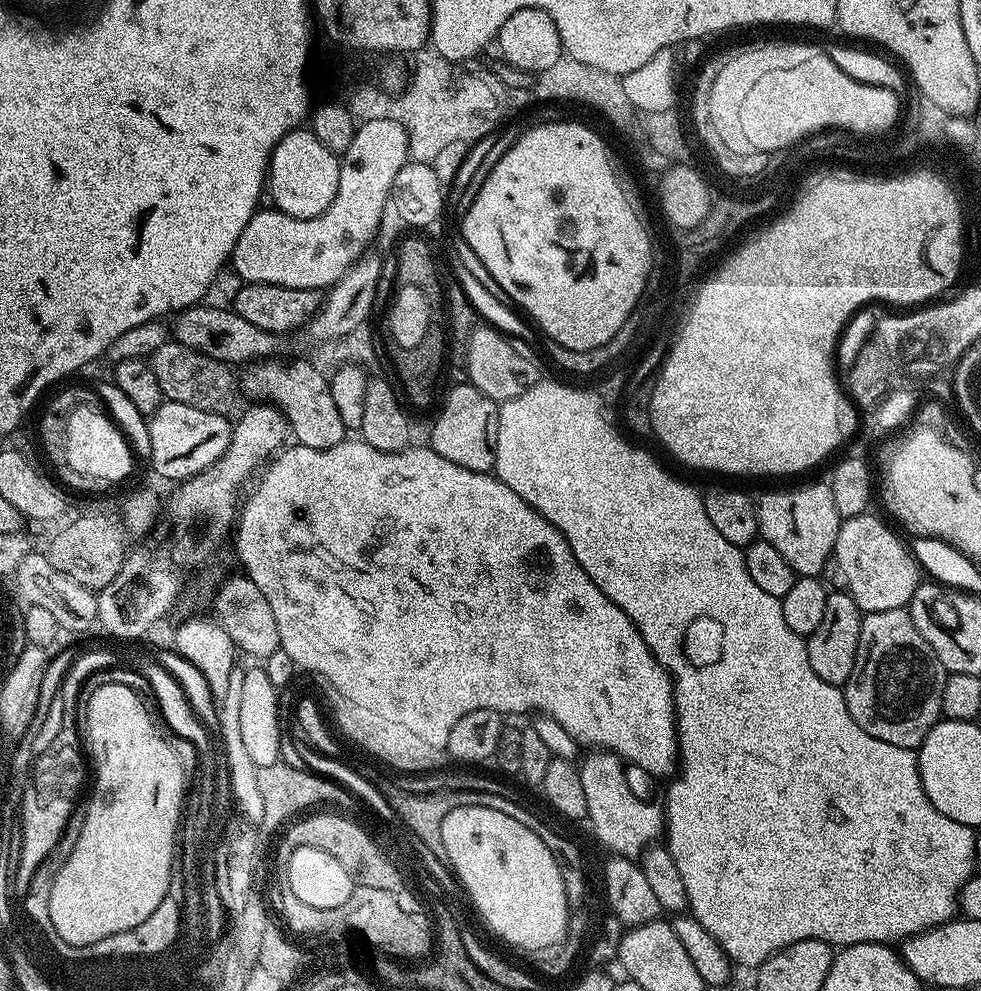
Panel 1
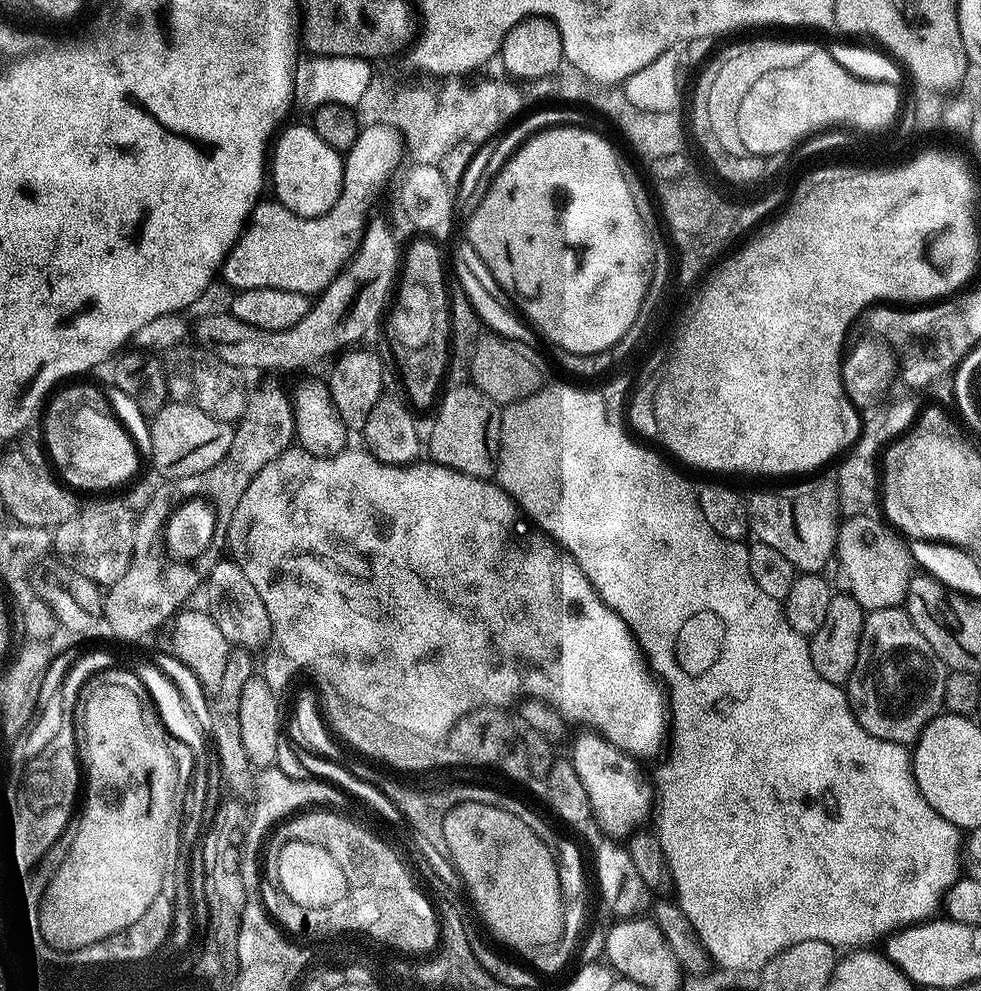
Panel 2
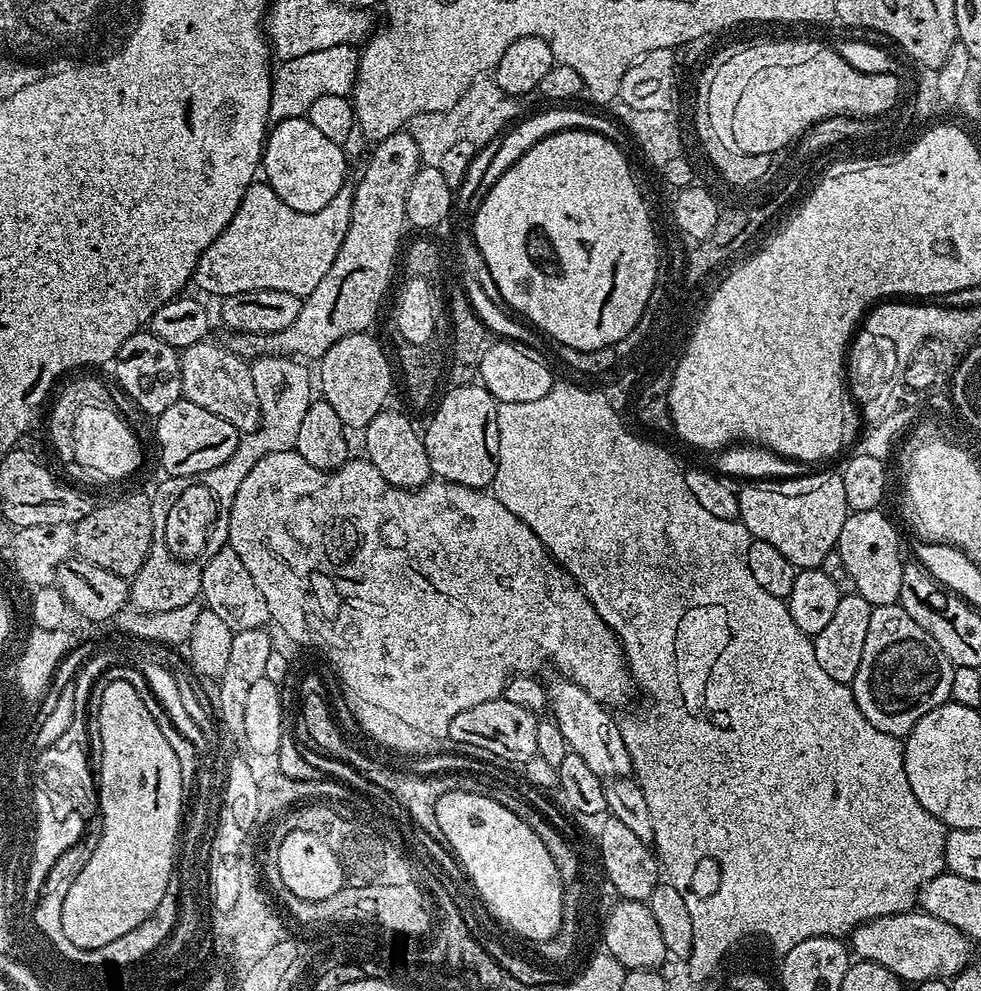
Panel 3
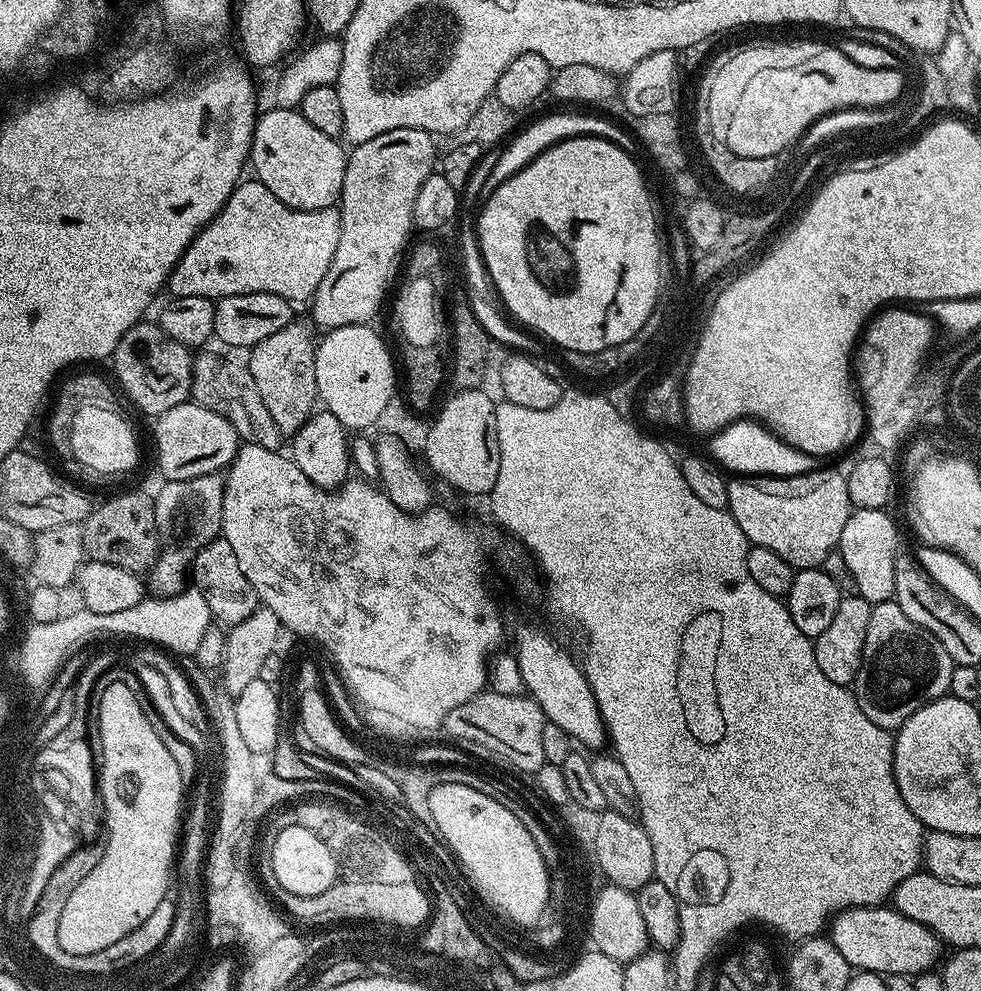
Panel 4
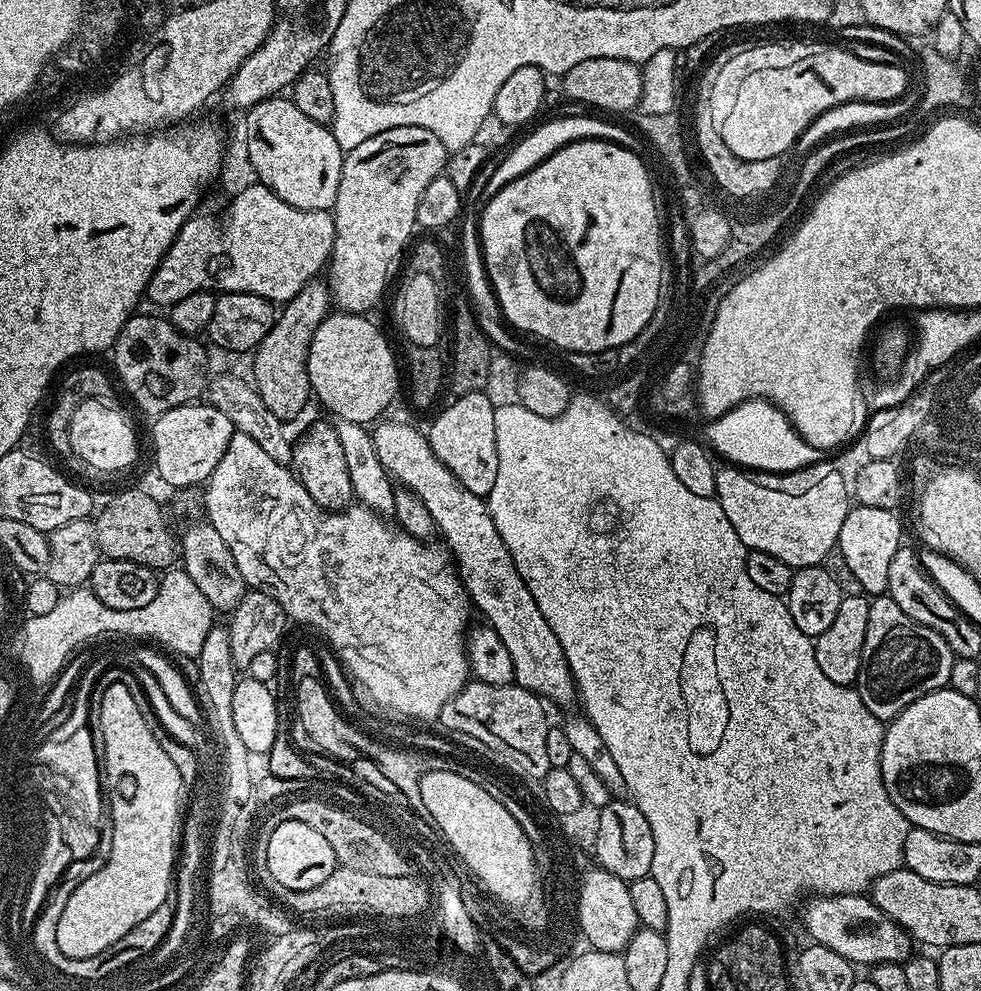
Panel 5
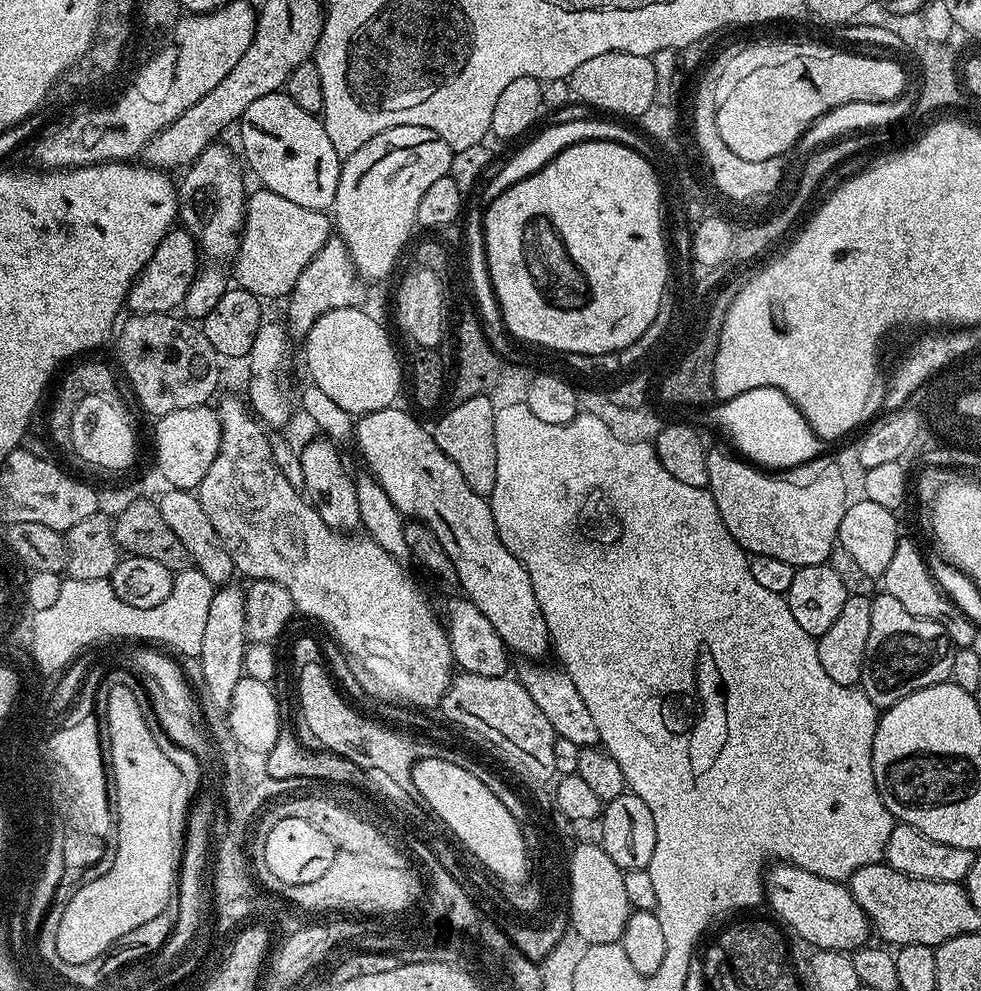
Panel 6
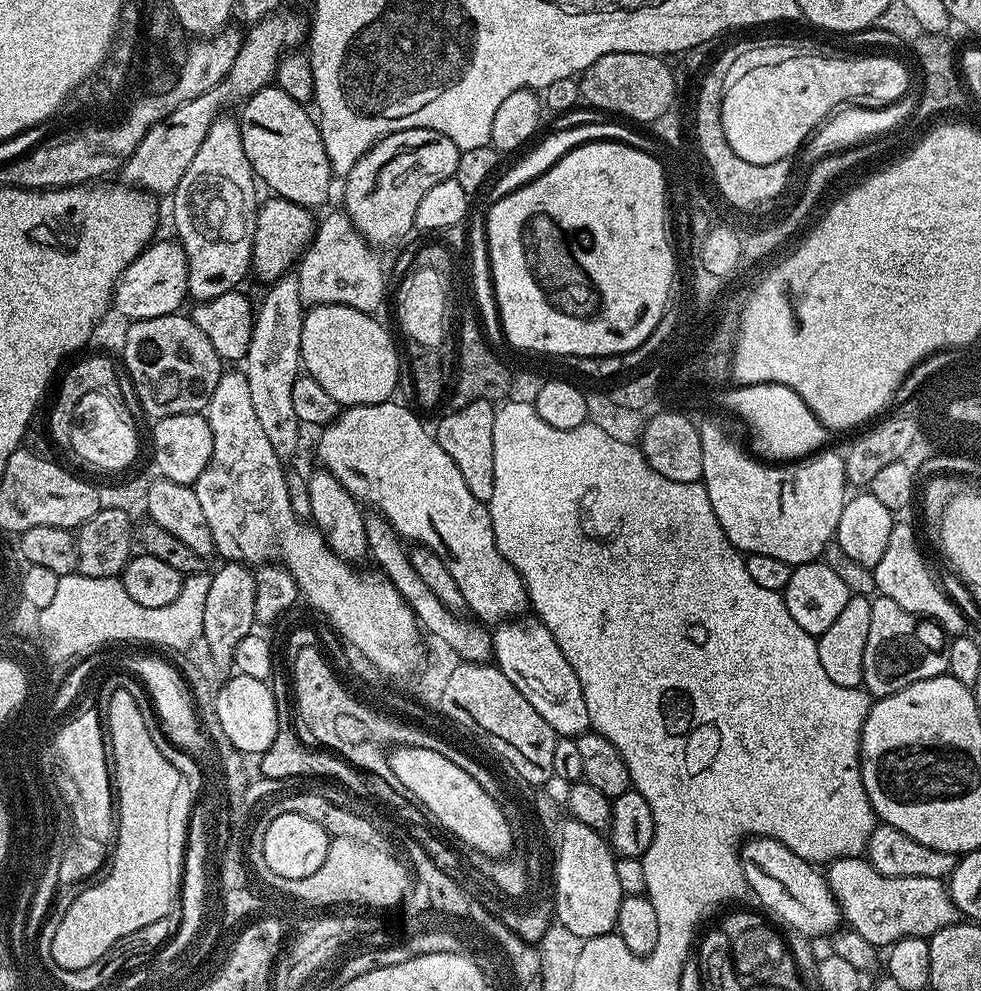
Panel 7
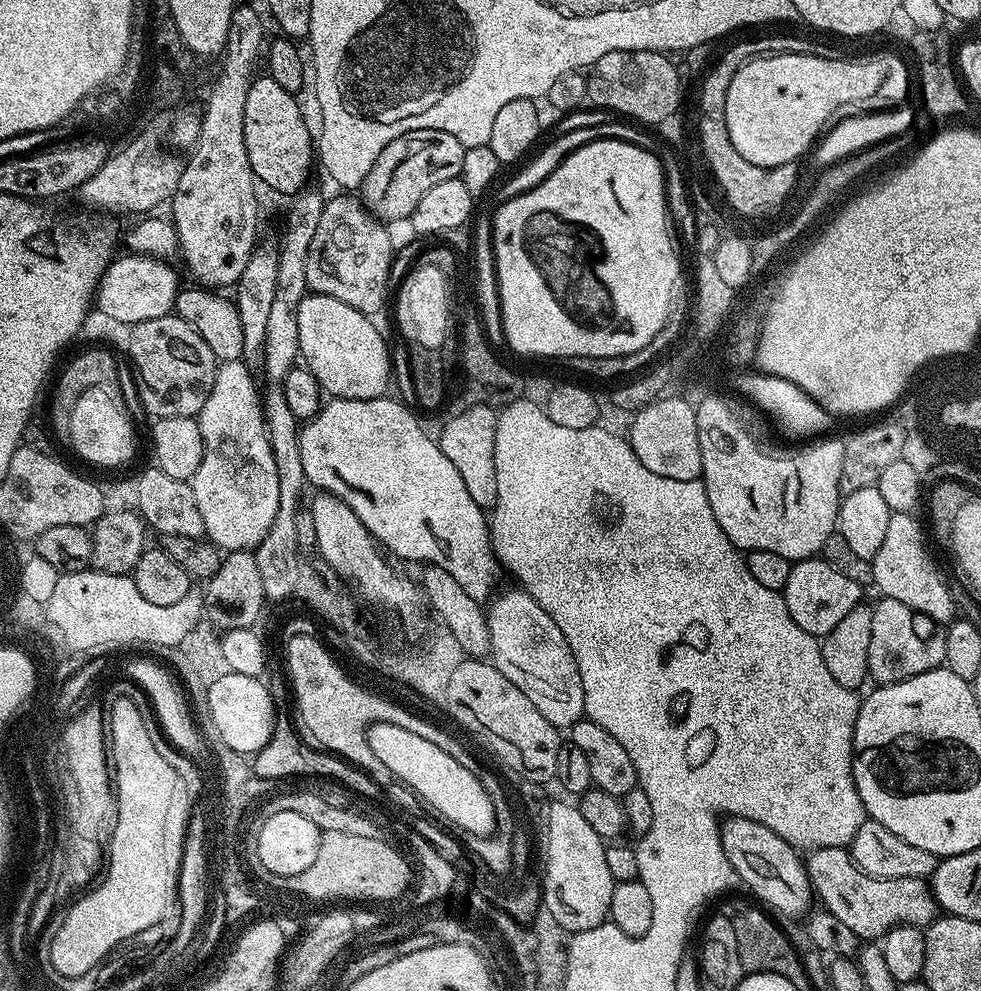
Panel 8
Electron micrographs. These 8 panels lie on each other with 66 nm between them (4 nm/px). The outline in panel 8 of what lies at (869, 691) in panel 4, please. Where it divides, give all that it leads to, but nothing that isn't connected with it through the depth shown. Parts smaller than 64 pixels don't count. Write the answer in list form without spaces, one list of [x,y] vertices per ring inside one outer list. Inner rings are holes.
[[[889,596],[877,599],[877,604],[873,603],[871,605],[872,617],[874,618],[874,623],[870,629],[870,658],[868,659],[868,675],[871,679],[875,681],[877,685],[881,684],[893,684],[894,682],[902,682],[906,678],[914,678],[914,674],[926,674],[930,670],[941,667],[944,664],[944,659],[946,658],[946,628],[945,625],[940,624],[934,618],[930,618],[926,614],[921,612],[915,612],[910,606],[906,606],[906,602],[898,602],[894,598]]]

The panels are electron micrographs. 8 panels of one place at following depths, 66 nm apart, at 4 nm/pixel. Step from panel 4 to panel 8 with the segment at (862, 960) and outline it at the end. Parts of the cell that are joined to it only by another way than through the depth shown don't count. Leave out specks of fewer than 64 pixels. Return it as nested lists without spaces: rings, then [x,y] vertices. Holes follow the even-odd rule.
[[[732,814],[721,823],[720,841],[732,863],[732,869],[736,871],[739,883],[745,884],[761,900],[757,900],[761,905],[767,906],[773,913],[781,912],[784,916],[801,915],[800,917],[813,907],[814,891],[808,877],[807,863],[802,859],[801,853],[787,844],[781,836],[774,834],[774,830],[750,818]]]

